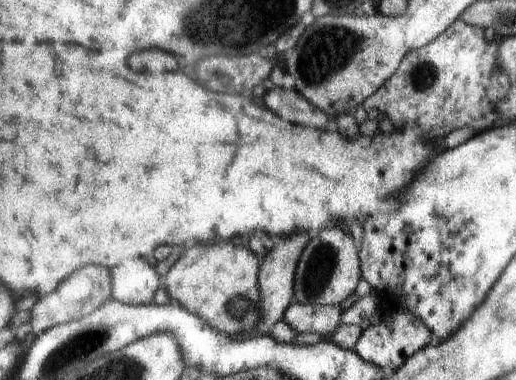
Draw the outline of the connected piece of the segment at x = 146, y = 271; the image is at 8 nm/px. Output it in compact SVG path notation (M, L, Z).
M144 257L124 261L115 266L111 274L112 300L126 305L153 303L153 296L162 281Z

